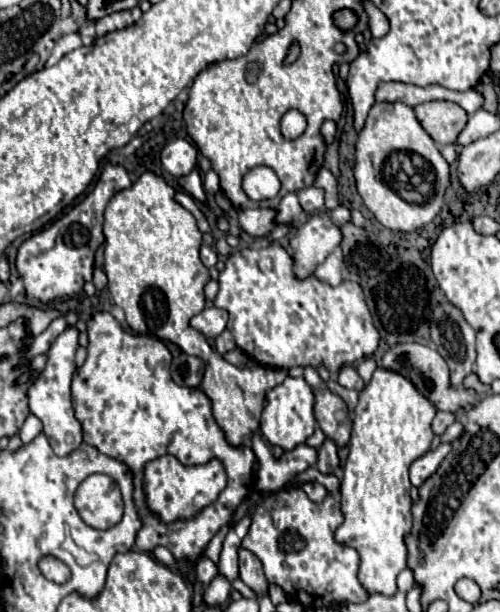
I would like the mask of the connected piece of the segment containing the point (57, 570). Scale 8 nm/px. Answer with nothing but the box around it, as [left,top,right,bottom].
[41,557,71,583]

